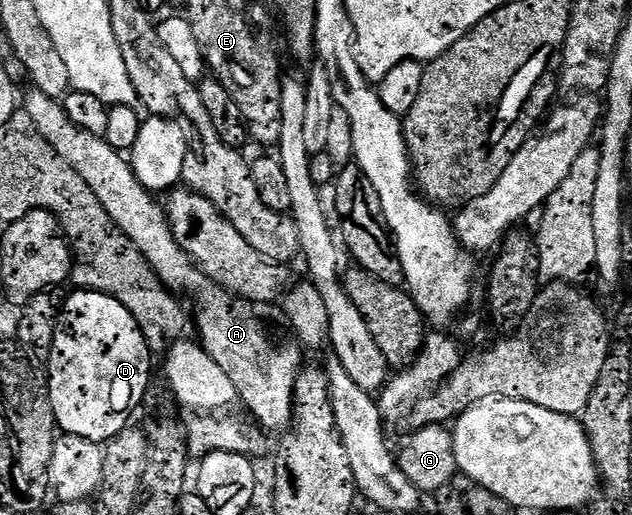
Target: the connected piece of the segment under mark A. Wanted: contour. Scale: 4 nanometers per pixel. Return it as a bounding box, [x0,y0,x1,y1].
[24,88,304,431]

